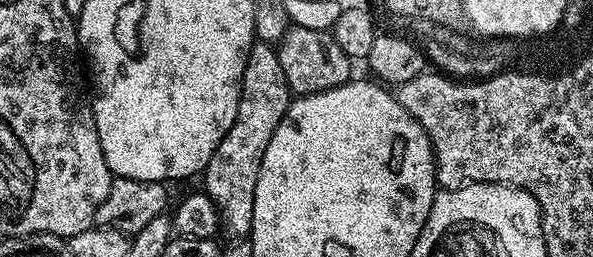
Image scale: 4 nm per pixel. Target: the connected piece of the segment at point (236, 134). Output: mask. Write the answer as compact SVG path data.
M252 44L243 75L243 87L239 89L237 118L233 126L229 126L229 134L225 134L217 150L213 150L201 173L202 191L207 193L219 211L220 229L235 236L231 238L247 238L251 235L253 194L257 194L261 158L265 158L265 146L269 146L269 138L273 138L277 126L281 126L281 118L285 118L292 99L293 93L289 82L285 80L285 70L281 70L278 51L270 44Z

